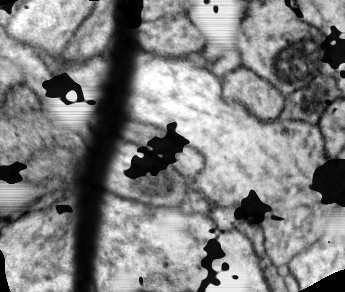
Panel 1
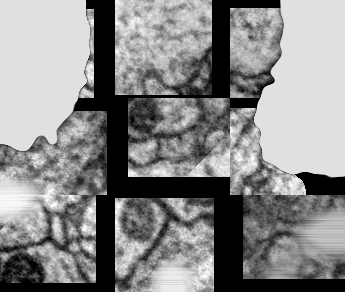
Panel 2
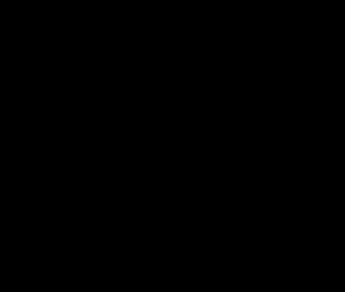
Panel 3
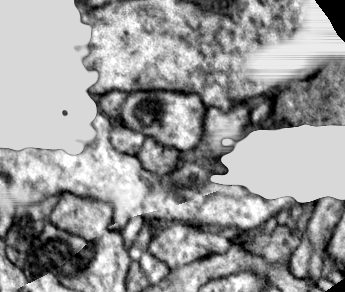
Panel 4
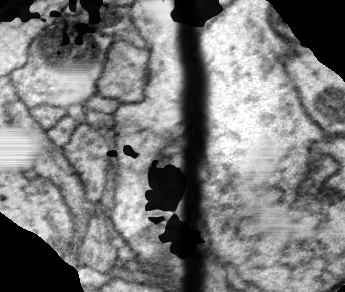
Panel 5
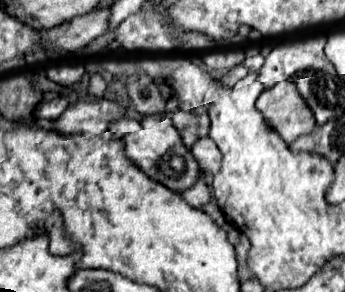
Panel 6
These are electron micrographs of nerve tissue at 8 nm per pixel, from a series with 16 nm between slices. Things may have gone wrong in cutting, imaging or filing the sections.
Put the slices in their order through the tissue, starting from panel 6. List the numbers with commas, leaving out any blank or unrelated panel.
6, 5, 4, 2, 1

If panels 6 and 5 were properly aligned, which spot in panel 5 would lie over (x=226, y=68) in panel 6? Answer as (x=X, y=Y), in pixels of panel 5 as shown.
(x=100, y=132)

